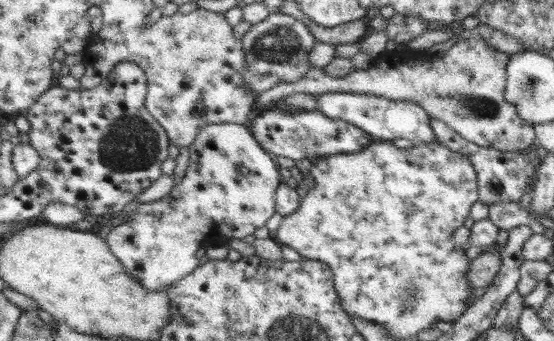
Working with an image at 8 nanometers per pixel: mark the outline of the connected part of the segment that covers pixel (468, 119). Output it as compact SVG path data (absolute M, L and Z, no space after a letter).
M459 36L459 40L441 58L427 57L427 53L423 51L415 53L413 50L411 53L411 49L409 49L407 55L399 51L393 53L393 57L389 57L389 59L383 59L381 56L381 61L378 62L379 65L372 65L368 70L356 70L346 77L339 78L330 75L325 68L317 69L315 67L302 81L283 83L261 94L259 103L251 111L252 117L259 116L265 108L279 104L285 97L291 97L295 94L319 95L319 93L331 92L373 94L389 99L418 103L430 113L432 118L445 121L465 139L478 143L481 147L495 148L499 151L521 152L527 150L535 141L537 133L534 125L524 120L518 114L518 107L505 98L508 79L506 68L509 65L509 55L489 47L483 38L464 39Z

